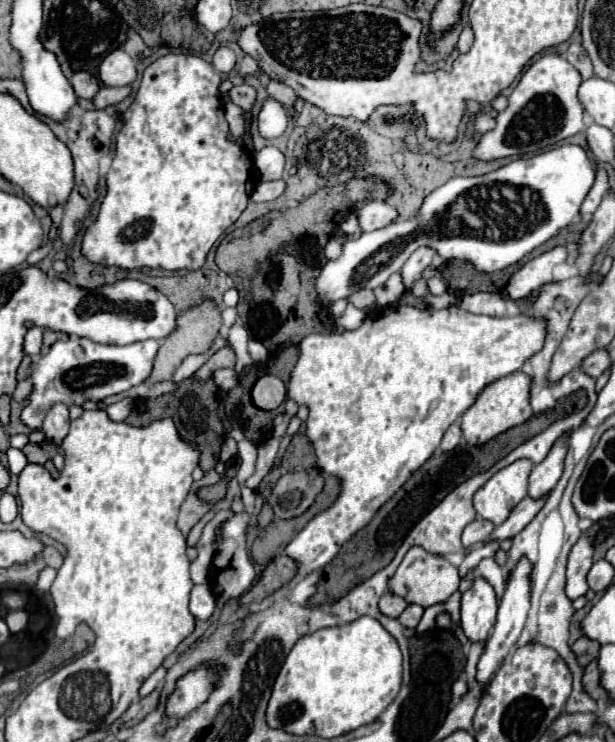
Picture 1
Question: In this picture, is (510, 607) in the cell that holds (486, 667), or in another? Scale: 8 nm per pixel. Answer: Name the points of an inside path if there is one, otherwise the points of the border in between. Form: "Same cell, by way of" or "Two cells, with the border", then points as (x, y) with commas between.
Same cell, by way of (499, 636)

